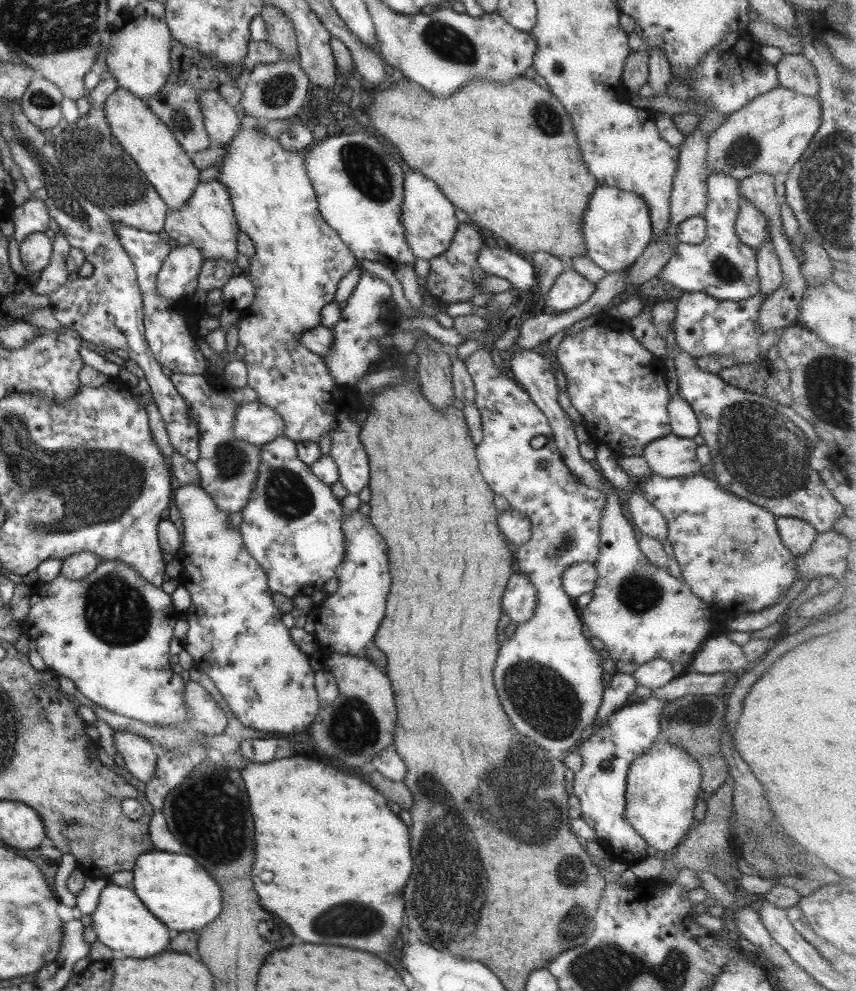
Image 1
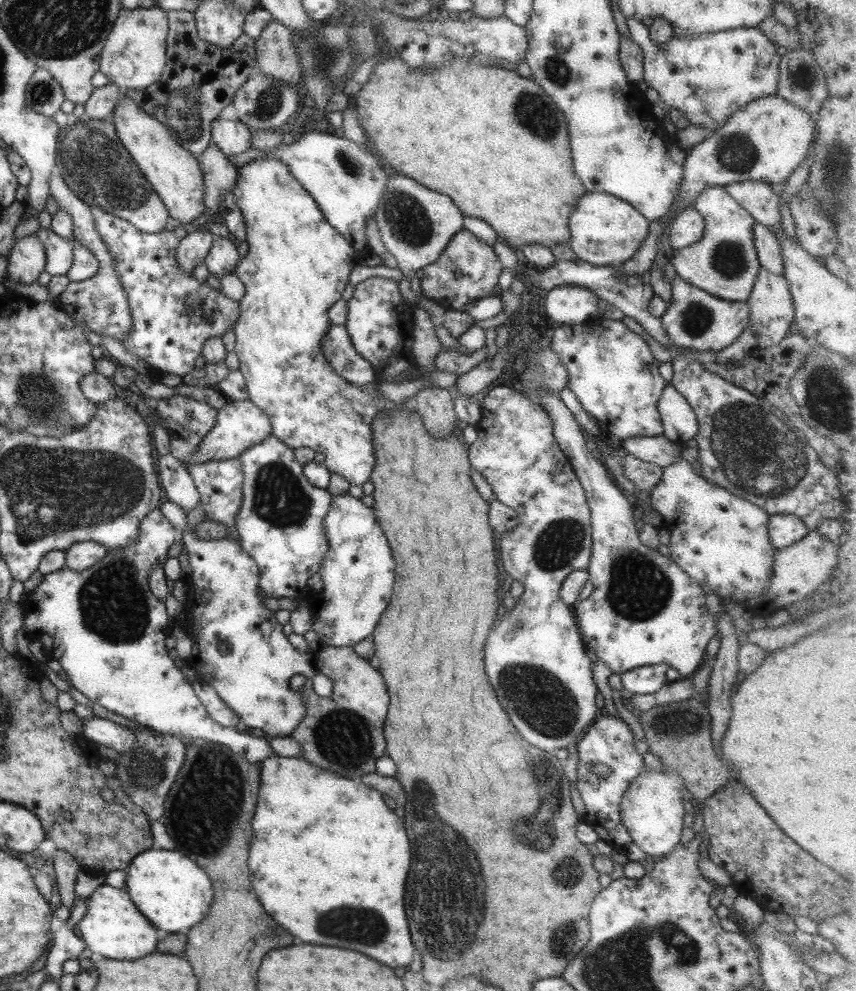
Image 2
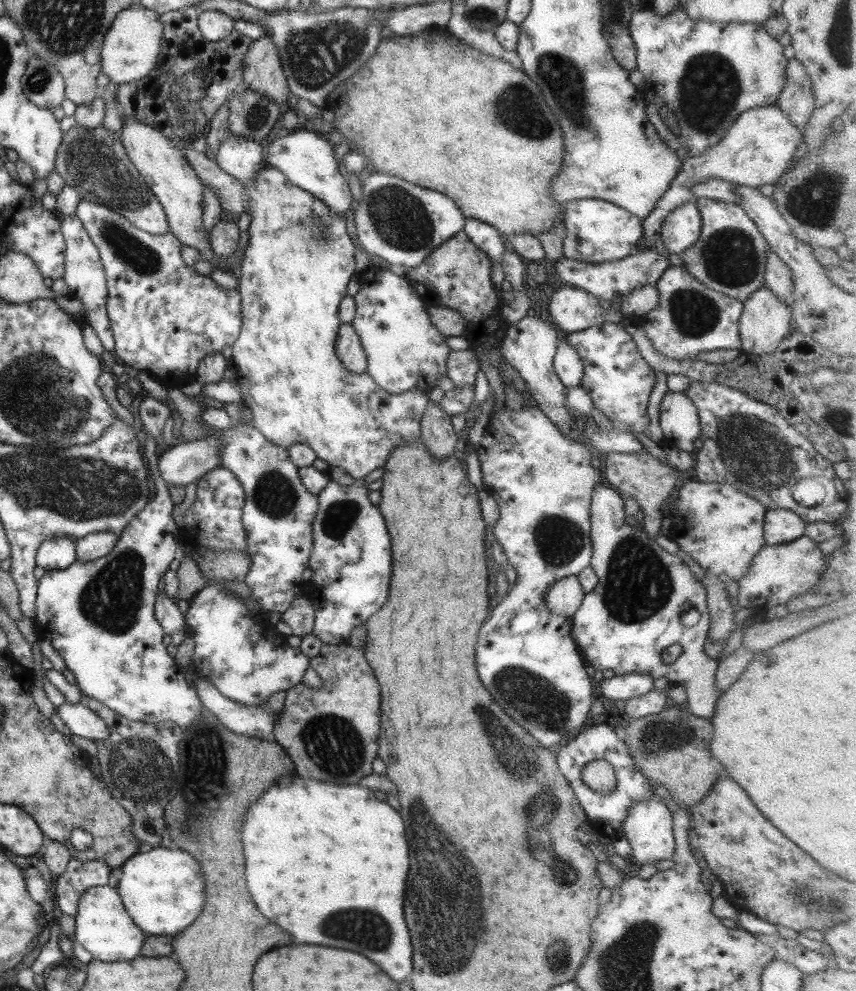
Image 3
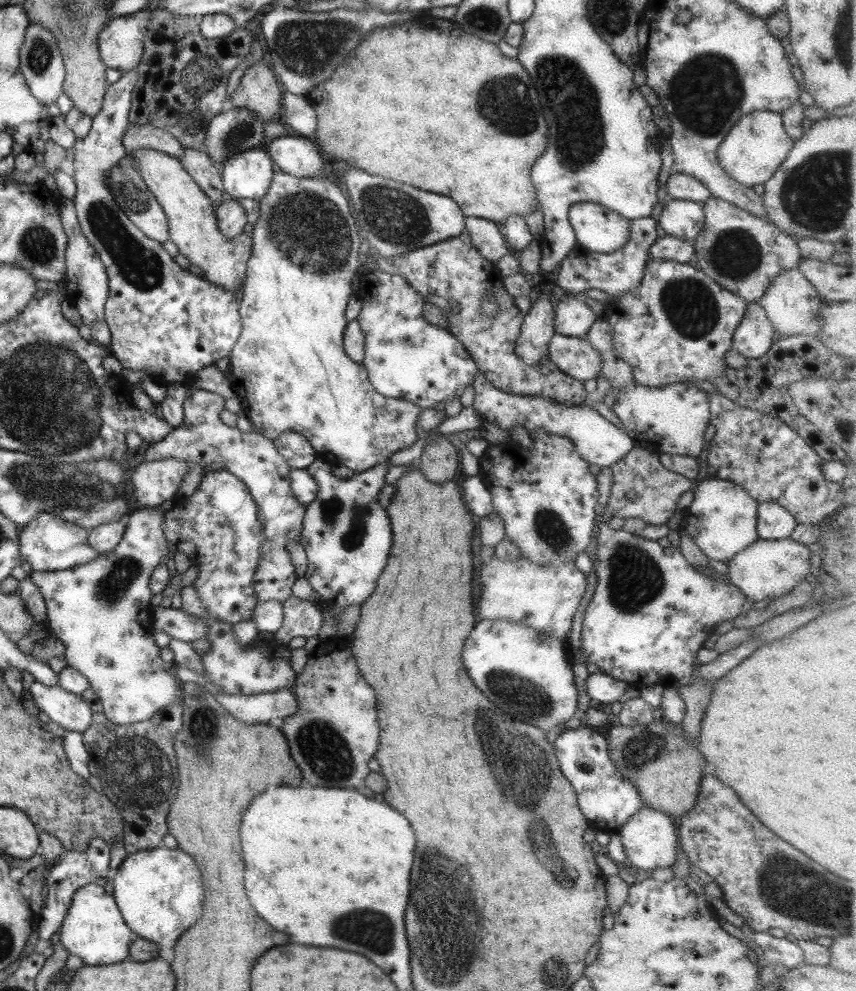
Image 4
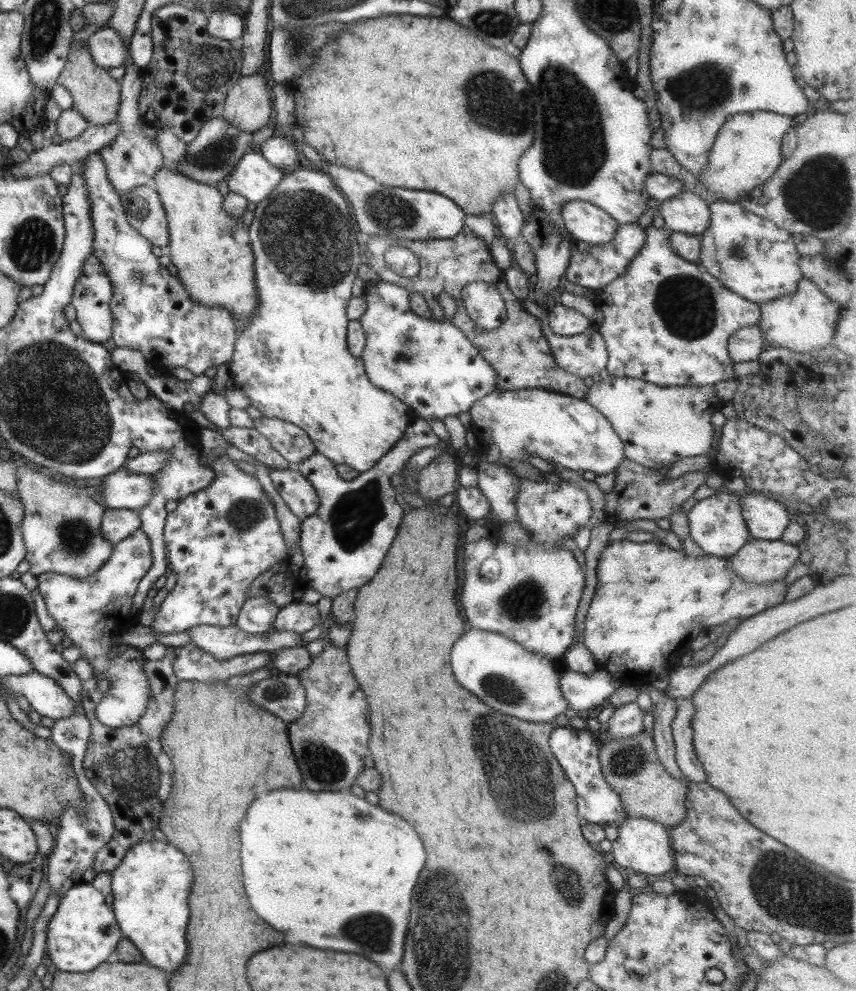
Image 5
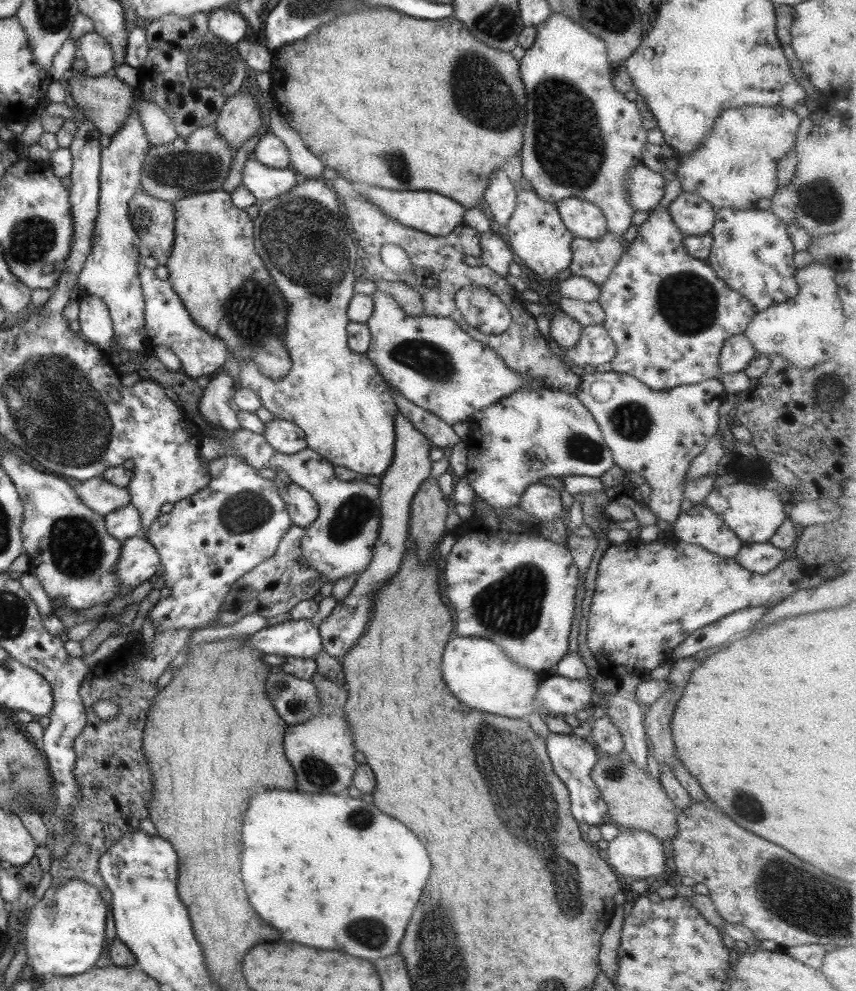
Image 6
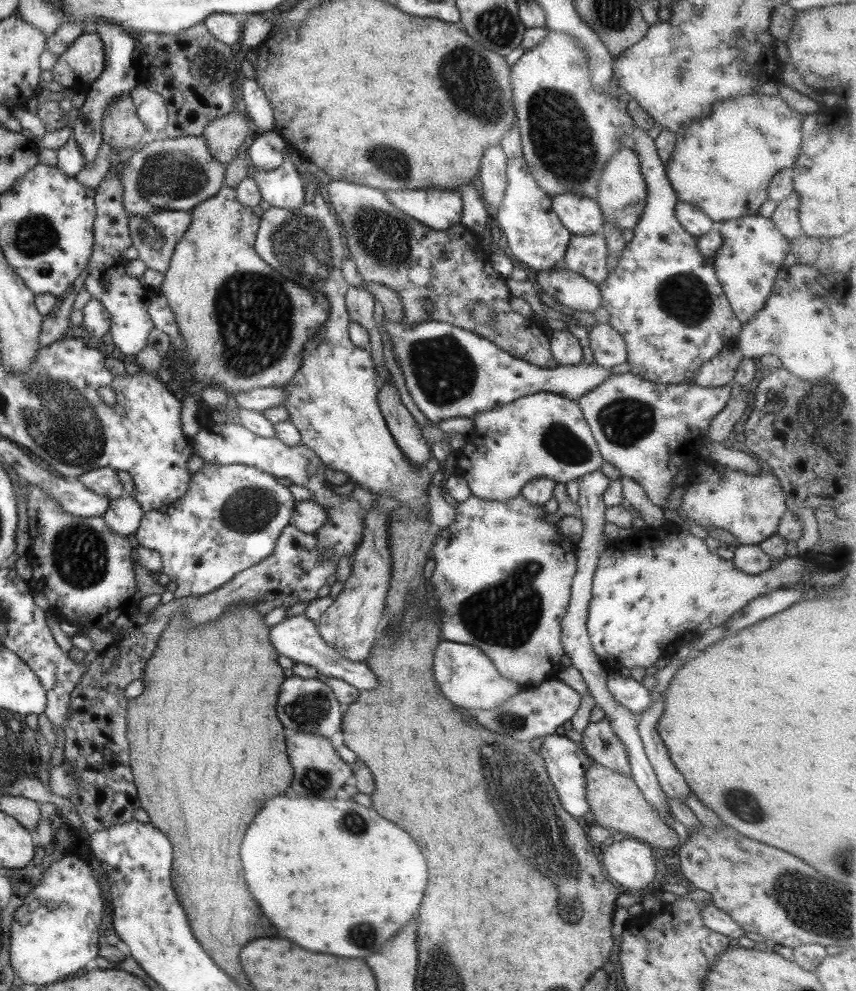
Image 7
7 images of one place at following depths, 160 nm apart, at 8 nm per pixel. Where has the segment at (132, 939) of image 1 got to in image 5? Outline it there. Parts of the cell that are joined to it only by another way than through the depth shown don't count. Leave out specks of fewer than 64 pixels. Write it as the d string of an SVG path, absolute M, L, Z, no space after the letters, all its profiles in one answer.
M88 880L72 886L60 899L56 911L46 926L46 953L57 971L84 973L114 957L122 932L117 926L112 908L109 908L101 892Z

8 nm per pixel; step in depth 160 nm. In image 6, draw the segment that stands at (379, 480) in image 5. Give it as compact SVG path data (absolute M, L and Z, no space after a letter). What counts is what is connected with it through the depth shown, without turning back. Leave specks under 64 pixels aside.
M211 428L207 437L216 438L225 447L225 455L235 455L256 470L283 469L290 481L299 485L315 500L318 506L317 518L304 528L300 538L300 551L307 564L327 584L333 584L350 574L360 574L371 562L372 550L380 527L379 489L365 482L363 477L343 482L334 477L334 466L320 454L307 446L295 454L281 454L265 442L262 434L252 433L242 428L229 431L238 452L233 452L229 441Z

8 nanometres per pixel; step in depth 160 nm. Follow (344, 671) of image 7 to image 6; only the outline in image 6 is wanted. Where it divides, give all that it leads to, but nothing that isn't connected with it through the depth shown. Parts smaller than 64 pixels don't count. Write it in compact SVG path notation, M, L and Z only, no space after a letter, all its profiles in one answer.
M285 620L255 632L246 645L266 655L315 660L316 654L323 651L320 641L318 626L311 620Z

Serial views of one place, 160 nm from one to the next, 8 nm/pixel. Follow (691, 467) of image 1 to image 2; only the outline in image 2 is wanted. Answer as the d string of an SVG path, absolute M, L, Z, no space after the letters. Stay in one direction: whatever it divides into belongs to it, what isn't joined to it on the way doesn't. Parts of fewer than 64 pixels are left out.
M663 435L652 437L633 437L621 440L621 447L625 448L629 455L657 464L659 468L669 466L680 458L679 445L667 440Z

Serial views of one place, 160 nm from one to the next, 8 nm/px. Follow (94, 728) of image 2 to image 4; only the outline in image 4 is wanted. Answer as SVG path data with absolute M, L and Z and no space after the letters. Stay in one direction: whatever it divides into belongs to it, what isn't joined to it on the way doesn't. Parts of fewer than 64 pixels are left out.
M35 680L27 691L38 710L65 731L82 735L91 724L91 709L86 702L83 702L80 695L64 691L58 684L43 686Z

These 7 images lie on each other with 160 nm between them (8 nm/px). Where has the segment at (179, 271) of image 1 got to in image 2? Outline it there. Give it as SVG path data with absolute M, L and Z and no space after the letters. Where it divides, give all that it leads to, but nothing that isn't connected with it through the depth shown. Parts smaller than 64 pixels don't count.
M200 225L193 233L187 233L176 246L175 263L184 274L191 274L195 266L205 259L214 235L201 229Z

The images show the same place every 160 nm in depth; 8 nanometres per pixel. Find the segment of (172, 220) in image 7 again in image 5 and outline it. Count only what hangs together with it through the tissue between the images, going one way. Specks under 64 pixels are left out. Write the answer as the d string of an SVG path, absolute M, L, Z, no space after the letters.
M135 186L120 198L126 221L153 246L167 247L168 222L157 192Z

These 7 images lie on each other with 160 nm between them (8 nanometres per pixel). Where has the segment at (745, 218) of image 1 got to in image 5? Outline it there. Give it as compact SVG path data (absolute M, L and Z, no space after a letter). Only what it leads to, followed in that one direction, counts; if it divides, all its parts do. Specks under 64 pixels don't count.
M803 276L796 282L796 289L791 294L782 294L770 301L759 303L758 309L760 317L756 325L764 336L766 347L773 346L806 353L833 346L832 336L835 334L840 307Z

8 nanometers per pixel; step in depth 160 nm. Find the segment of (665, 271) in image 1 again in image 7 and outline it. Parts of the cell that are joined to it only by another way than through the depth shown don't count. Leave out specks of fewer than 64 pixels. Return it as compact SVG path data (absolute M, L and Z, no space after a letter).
M758 214L721 221L715 229L720 234L721 244L715 252L712 268L716 274L716 279L726 294L733 314L743 324L747 322L747 319L754 316L755 311L763 308L768 294L771 294L777 273L782 268L781 263L785 261L785 256L789 253L788 239L775 228L770 218Z

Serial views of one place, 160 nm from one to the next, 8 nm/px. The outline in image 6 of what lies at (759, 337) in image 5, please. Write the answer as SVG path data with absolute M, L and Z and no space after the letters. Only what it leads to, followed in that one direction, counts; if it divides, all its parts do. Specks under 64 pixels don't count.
M743 333L726 338L719 353L718 376L744 371L747 363L756 356L751 341Z

